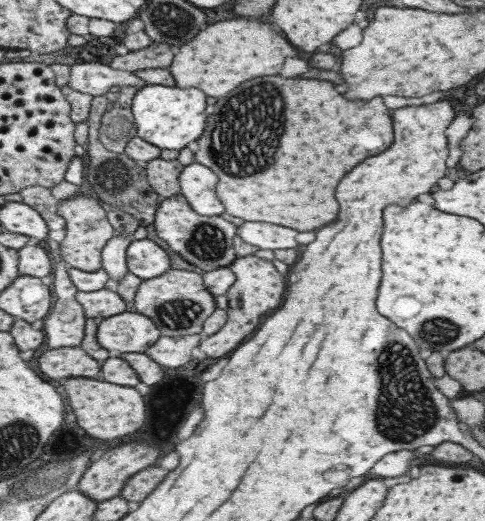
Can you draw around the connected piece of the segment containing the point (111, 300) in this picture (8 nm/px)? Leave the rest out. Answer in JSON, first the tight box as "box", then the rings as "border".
{"box":[75,288,125,320],"border":[[[101,288],[93,292],[76,291],[75,300],[83,308],[86,319],[102,320],[125,310],[125,302],[116,292]]]}

